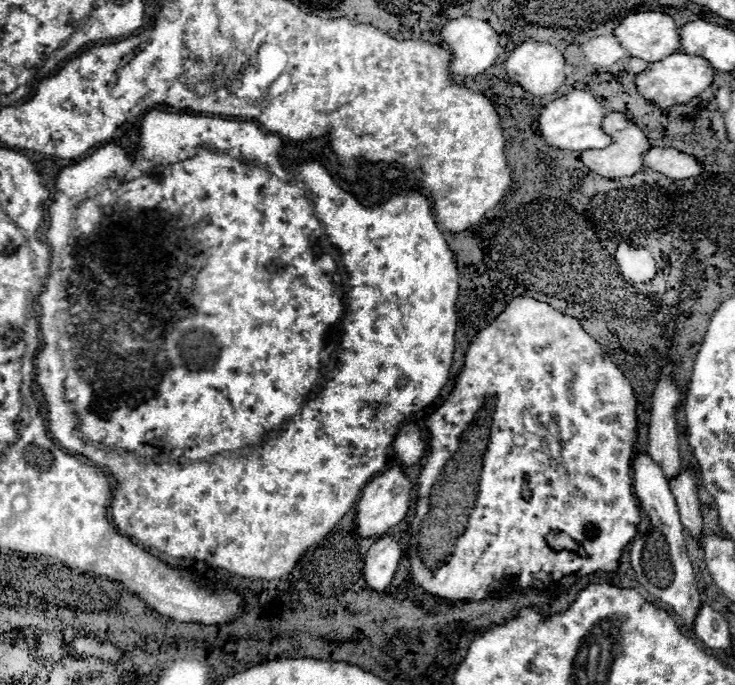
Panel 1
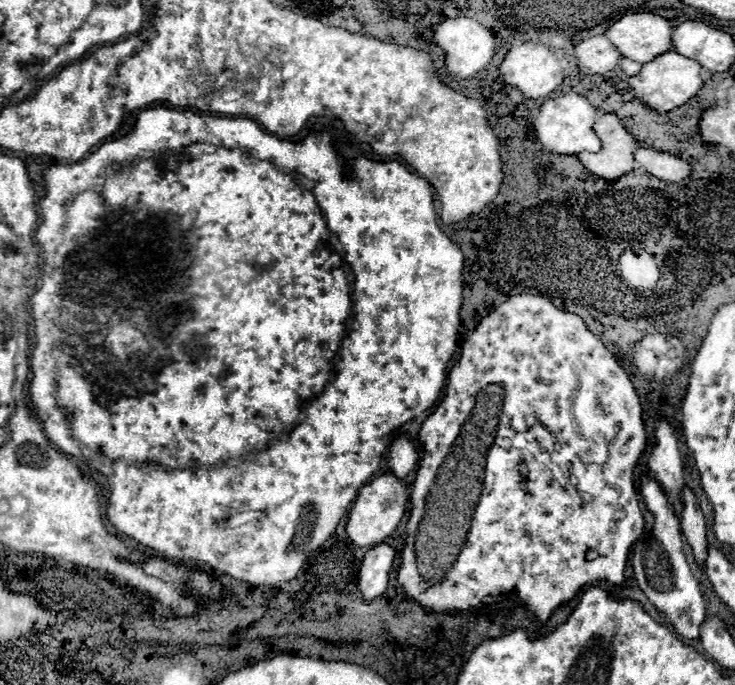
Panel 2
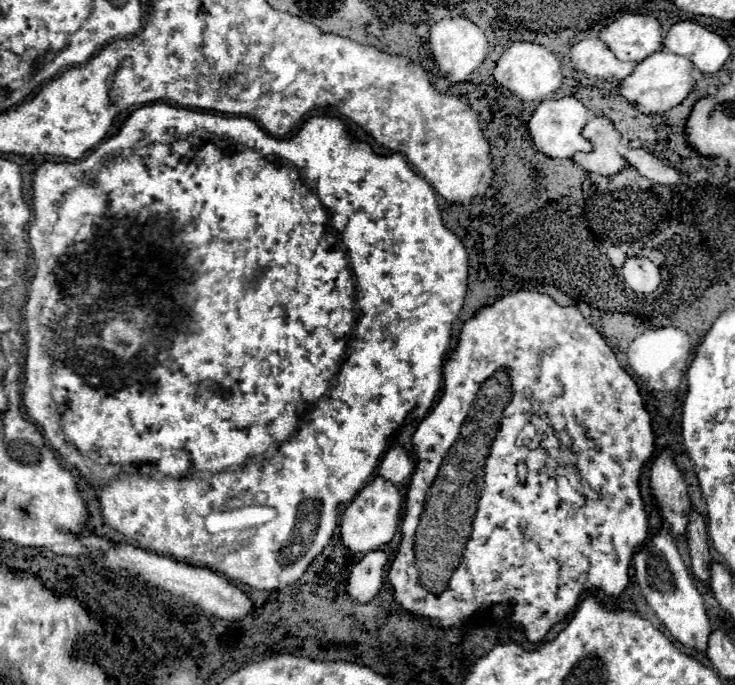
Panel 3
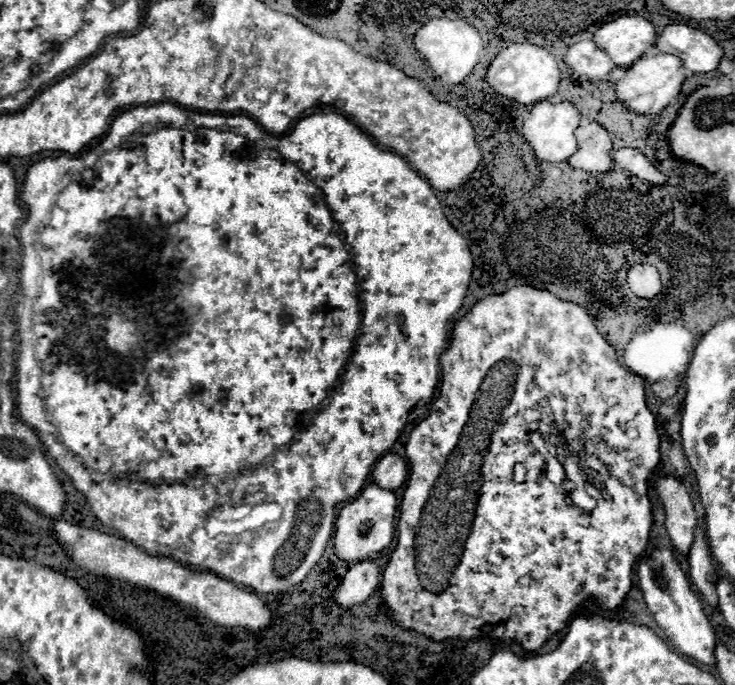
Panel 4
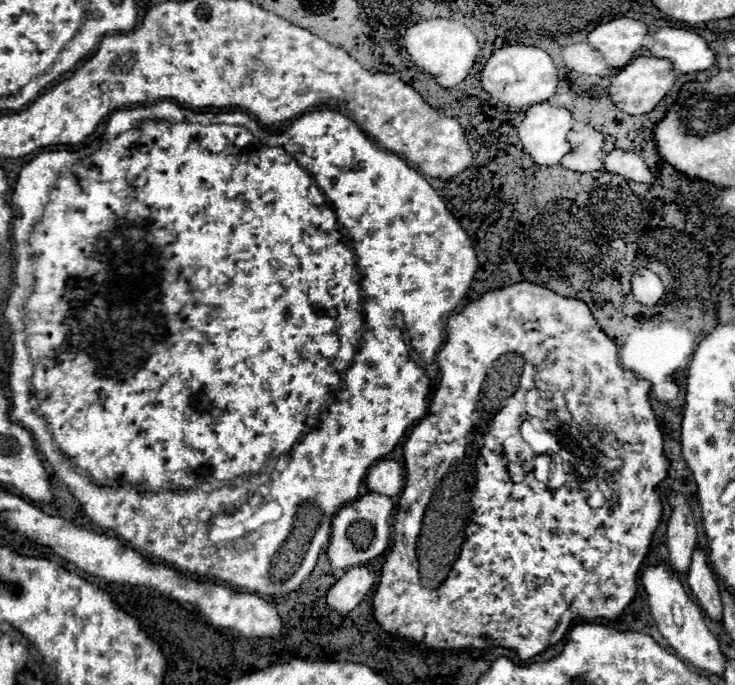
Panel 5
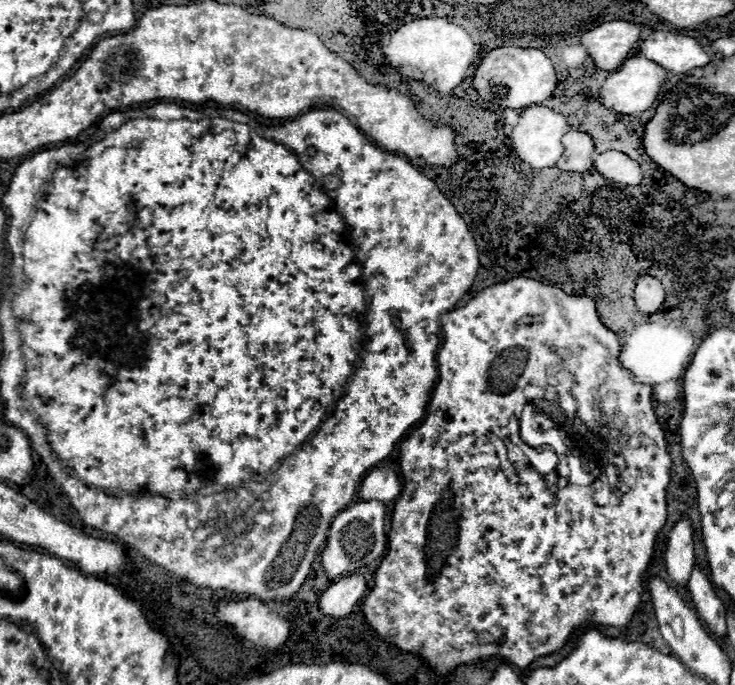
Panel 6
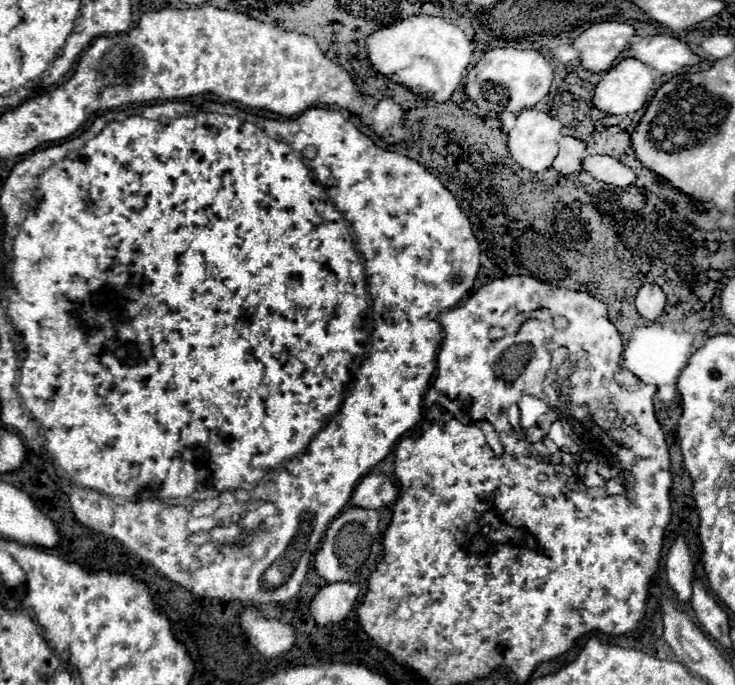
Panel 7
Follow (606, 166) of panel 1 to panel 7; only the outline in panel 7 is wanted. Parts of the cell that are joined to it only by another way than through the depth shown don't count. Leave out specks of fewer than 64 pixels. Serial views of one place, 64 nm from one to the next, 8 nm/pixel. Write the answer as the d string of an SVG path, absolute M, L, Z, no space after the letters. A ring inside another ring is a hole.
M562 136L558 140L558 154L552 168L558 174L580 174L580 162L586 158L586 144L572 136Z

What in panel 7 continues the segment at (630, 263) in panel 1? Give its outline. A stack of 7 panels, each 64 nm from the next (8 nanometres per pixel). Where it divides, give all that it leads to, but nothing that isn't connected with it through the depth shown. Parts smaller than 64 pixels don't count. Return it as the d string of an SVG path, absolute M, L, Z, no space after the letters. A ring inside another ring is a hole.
M644 284L636 296L636 310L644 320L654 322L664 312L666 296L658 284Z

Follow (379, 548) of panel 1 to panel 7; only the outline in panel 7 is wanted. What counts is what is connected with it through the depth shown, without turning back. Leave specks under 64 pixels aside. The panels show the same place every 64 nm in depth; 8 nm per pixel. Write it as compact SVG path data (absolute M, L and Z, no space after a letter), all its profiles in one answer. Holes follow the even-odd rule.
M350 582L328 584L312 598L308 614L320 626L336 624L344 620L348 612L354 608L358 594L360 594L358 584L350 584Z

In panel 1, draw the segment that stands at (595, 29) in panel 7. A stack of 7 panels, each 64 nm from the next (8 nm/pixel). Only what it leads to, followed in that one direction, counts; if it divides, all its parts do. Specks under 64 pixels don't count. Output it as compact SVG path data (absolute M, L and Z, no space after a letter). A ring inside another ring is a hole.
M640 12L626 16L616 28L614 38L634 58L658 62L680 50L676 22L662 12Z

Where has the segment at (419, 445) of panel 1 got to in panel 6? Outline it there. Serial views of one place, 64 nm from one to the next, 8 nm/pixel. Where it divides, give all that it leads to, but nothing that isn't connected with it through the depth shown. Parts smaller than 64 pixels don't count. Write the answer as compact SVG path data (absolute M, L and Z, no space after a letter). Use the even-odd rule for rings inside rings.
M376 468L368 472L358 488L356 500L368 502L368 500L380 500L380 502L392 502L398 498L402 490L400 478L390 468Z

